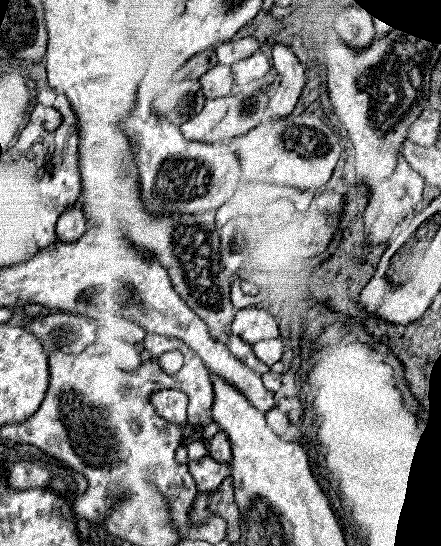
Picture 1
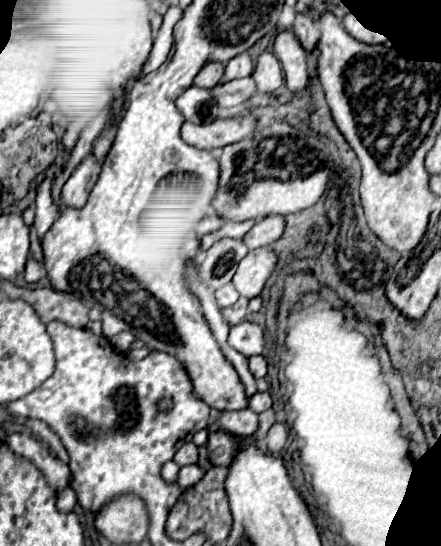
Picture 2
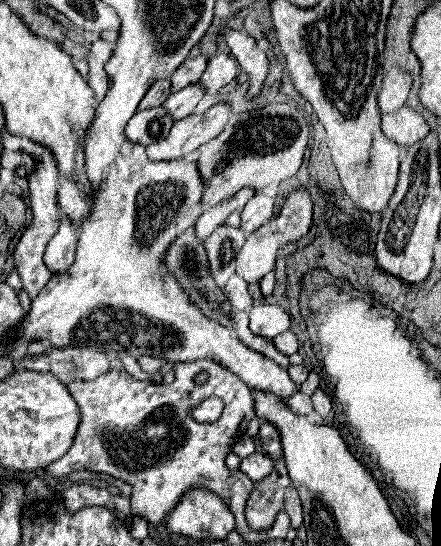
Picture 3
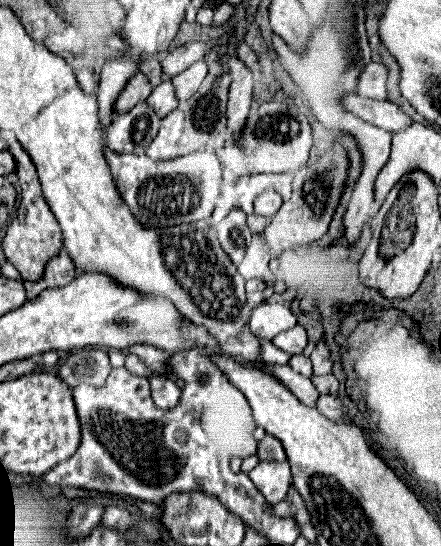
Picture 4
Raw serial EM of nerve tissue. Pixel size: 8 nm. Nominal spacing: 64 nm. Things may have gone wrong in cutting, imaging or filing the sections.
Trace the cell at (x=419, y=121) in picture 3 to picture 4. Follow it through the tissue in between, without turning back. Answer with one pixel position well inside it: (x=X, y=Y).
(x=387, y=116)

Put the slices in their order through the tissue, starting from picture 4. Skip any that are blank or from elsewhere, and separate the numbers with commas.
4, 1, 3, 2

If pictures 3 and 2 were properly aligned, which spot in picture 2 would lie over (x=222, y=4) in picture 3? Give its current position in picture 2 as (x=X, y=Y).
(x=290, y=13)

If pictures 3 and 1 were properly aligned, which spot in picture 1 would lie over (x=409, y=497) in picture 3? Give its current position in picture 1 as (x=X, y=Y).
(x=366, y=533)

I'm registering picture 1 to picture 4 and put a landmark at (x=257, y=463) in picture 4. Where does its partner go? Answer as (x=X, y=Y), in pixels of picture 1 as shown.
(x=202, y=458)

